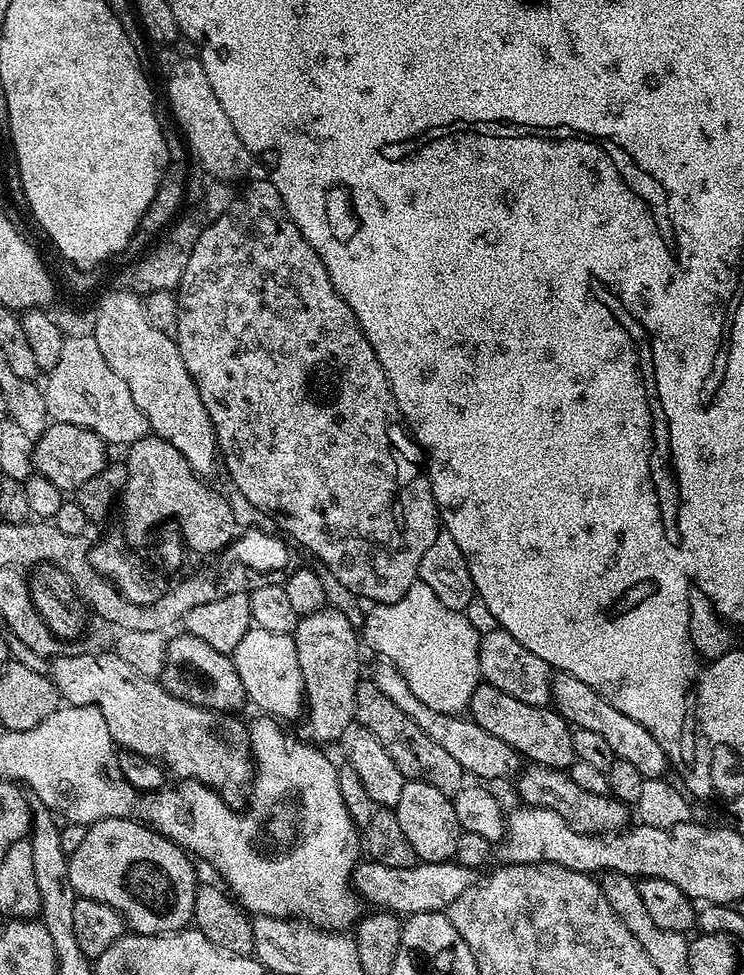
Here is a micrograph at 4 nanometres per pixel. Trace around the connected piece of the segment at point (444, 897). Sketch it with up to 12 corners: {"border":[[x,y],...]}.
{"border":[[455,862],[357,864],[365,901],[444,912],[474,882]]}

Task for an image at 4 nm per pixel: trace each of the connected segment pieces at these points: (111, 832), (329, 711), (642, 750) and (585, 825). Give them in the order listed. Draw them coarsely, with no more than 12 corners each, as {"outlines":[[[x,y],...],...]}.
{"outlines":[[[132,819],[87,825],[77,897],[133,933],[193,923],[197,865]],[[325,606],[296,621],[307,715],[320,740],[356,718],[358,628]],[[552,678],[551,703],[572,728],[602,734],[645,778],[669,771],[646,726],[582,678]],[[532,764],[525,805],[549,808],[587,836],[629,827],[629,805],[581,790],[559,768]]]}

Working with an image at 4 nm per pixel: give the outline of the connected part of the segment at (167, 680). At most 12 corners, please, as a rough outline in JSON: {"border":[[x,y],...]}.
{"border":[[172,636],[159,681],[211,712],[246,704],[231,655]]}

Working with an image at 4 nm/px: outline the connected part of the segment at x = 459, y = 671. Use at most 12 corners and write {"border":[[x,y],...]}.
{"border":[[430,586],[369,609],[363,643],[414,698],[463,713],[481,633]]}

